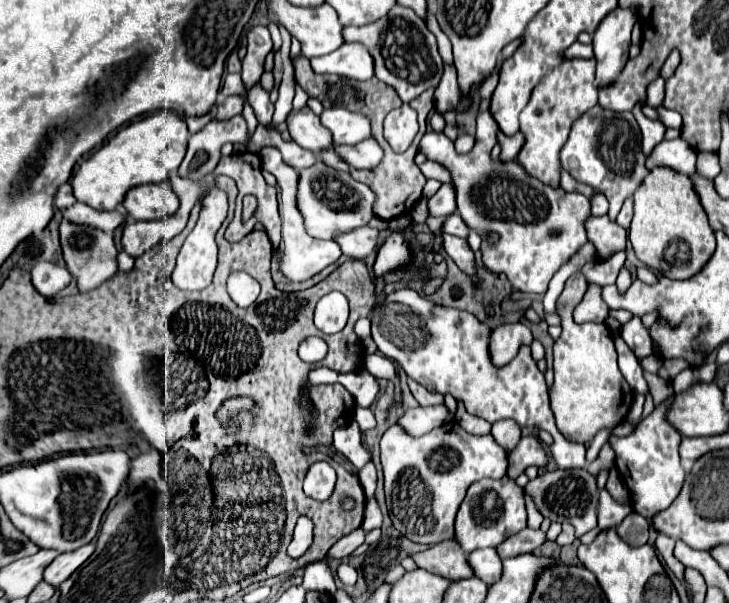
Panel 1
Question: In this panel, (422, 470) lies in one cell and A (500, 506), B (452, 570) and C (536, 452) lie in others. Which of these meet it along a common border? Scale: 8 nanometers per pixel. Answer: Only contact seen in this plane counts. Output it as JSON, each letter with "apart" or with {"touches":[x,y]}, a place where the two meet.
{"A":{"touches":[465,496]},"B":{"touches":[439,542]},"C":{"touches":[507,463]}}

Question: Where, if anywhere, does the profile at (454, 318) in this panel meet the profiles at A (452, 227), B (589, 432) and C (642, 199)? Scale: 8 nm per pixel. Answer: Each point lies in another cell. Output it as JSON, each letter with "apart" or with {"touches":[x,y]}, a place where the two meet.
{"A":"apart","B":{"touches":[556,425]},"C":"apart"}

